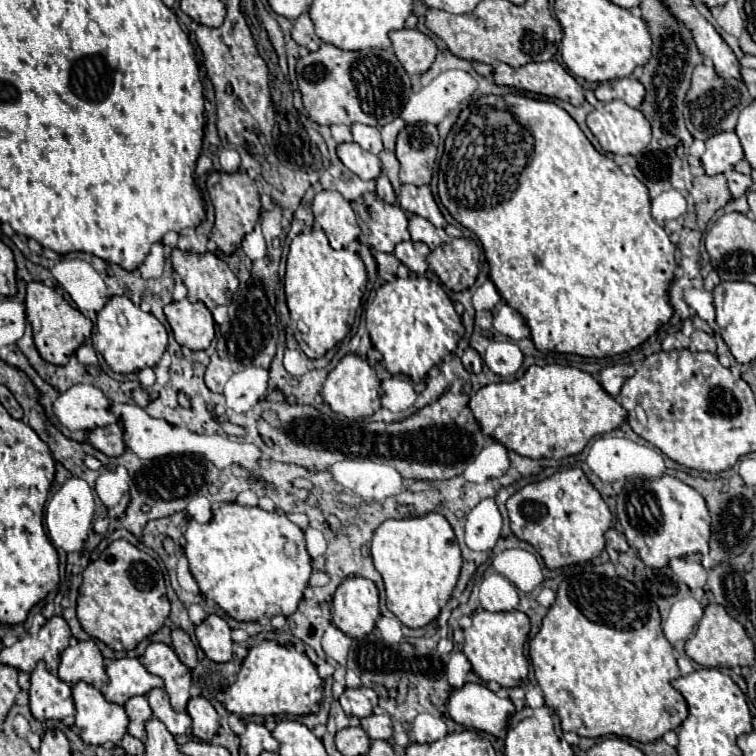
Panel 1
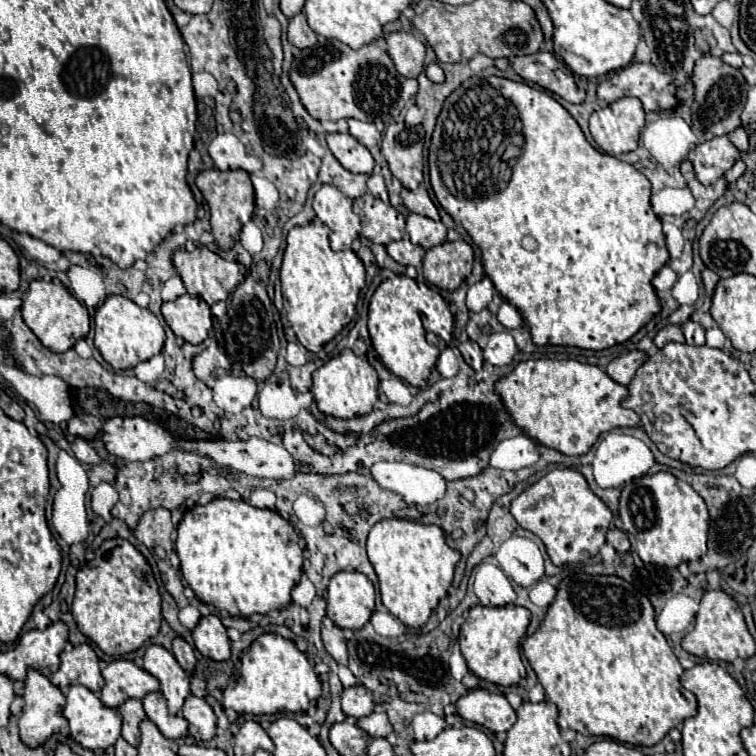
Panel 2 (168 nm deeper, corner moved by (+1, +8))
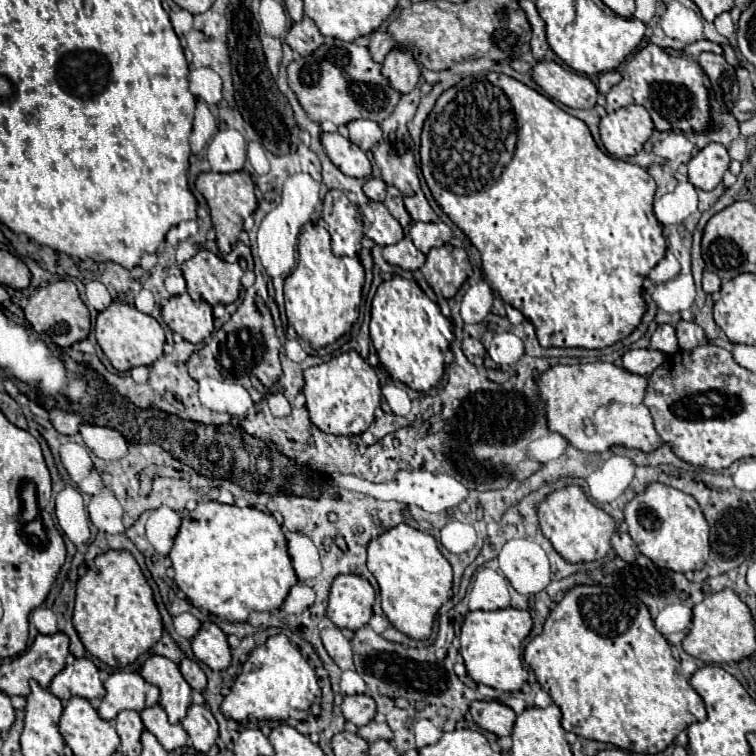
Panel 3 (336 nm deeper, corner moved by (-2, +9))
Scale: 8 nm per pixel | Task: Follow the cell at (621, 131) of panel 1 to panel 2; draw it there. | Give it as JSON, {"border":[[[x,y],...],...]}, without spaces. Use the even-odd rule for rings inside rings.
{"border":[[[623,97],[597,109],[589,119],[595,143],[609,155],[621,155],[637,149],[645,125],[645,111],[639,99]]]}

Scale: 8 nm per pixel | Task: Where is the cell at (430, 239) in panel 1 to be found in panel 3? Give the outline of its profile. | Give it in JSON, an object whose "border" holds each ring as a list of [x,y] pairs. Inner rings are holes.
{"border":[[[412,222],[410,238],[420,252],[428,254],[430,248],[448,244],[452,230],[444,222]]]}

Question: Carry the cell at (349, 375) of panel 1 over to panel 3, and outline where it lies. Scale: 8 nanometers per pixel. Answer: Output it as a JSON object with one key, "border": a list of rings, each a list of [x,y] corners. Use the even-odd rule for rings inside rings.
{"border":[[[356,350],[340,354],[330,362],[306,368],[302,394],[306,398],[304,406],[308,410],[310,422],[326,434],[342,436],[362,434],[374,422],[374,412],[380,408],[382,400],[376,372],[366,360],[360,358]]]}

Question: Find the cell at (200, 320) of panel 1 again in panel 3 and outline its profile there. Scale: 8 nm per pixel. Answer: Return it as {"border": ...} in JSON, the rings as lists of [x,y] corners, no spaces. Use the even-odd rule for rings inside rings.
{"border":[[[188,294],[168,298],[162,306],[162,320],[168,324],[170,330],[194,344],[202,342],[214,330],[212,306],[208,302],[198,304]]]}

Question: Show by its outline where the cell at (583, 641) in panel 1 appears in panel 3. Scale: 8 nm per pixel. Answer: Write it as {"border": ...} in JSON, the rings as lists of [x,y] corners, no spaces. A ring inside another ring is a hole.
{"border":[[[576,586],[576,588],[568,590],[564,594],[562,602],[550,612],[550,616],[548,616],[548,620],[544,624],[542,634],[528,642],[528,646],[524,650],[524,660],[534,670],[542,690],[546,690],[552,696],[554,704],[562,710],[562,728],[564,730],[574,732],[574,734],[578,734],[582,738],[614,744],[616,748],[632,752],[632,754],[658,754],[658,752],[664,752],[682,730],[686,730],[694,722],[704,722],[704,718],[706,718],[706,710],[704,710],[702,698],[696,694],[696,690],[690,686],[690,682],[680,674],[680,662],[672,656],[666,638],[654,628],[654,622],[652,622],[652,616],[648,612],[648,608],[638,598],[622,596],[614,588],[606,588],[606,586]]]}

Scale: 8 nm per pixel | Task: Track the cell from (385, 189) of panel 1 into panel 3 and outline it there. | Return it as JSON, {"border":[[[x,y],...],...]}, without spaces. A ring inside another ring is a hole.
{"border":[[[370,178],[370,180],[366,180],[366,184],[364,184],[362,190],[374,202],[384,202],[384,198],[386,198],[386,184],[382,180]]]}

